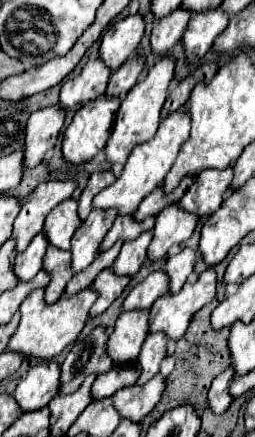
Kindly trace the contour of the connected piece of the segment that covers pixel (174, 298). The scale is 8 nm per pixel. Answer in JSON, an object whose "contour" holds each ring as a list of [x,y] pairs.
{"contour":[[[210,266],[196,280],[182,286],[178,294],[160,296],[150,308],[150,332],[164,332],[168,340],[180,340],[194,314],[216,296],[216,272]]]}

